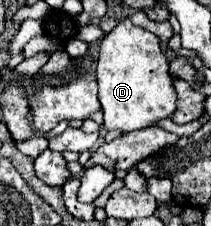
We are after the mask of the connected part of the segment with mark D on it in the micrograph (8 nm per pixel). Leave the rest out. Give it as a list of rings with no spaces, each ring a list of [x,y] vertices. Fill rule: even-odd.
[[[131,20],[119,22],[103,36],[97,60],[97,84],[107,130],[127,134],[131,130],[153,126],[157,120],[169,118],[175,112],[177,94],[159,38],[145,28],[135,26]]]

